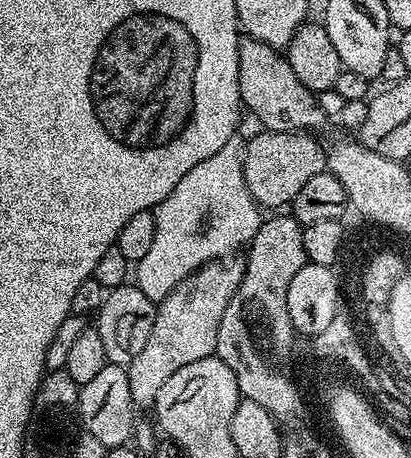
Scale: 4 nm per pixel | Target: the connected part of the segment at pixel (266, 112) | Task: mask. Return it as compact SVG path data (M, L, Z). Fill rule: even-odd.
M256 43L256 51L241 50L236 56L236 76L240 82L240 101L245 108L252 110L252 115L266 131L306 131L315 132L315 127L326 123L325 115L317 103L317 96L290 69L287 54L281 53L277 48L267 47L265 43Z

